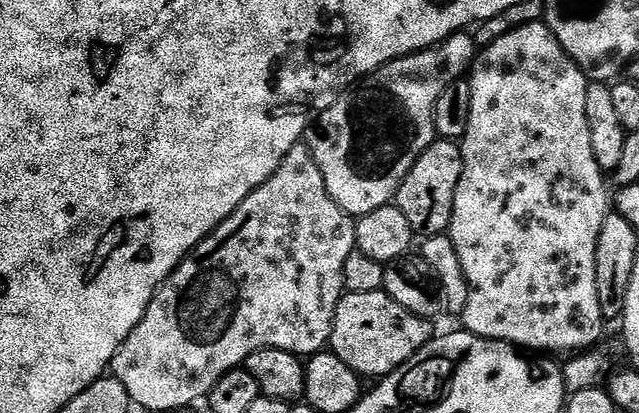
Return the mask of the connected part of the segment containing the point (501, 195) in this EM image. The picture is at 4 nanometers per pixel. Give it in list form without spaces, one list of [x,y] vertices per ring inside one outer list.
[[[544,21],[536,22],[535,24],[523,24],[523,28],[515,28],[515,32],[507,32],[507,36],[499,36],[499,40],[495,40],[495,44],[484,47],[476,55],[467,81],[471,88],[471,124],[467,124],[465,137],[460,139],[459,142],[461,155],[465,163],[463,164],[463,176],[459,180],[459,188],[455,188],[453,219],[447,231],[449,239],[455,244],[455,252],[459,252],[459,264],[463,264],[463,272],[469,281],[467,308],[460,314],[459,322],[465,325],[462,327],[470,334],[474,334],[480,338],[486,338],[488,342],[507,342],[509,345],[518,347],[525,352],[530,352],[529,350],[541,350],[537,352],[544,352],[549,356],[561,356],[557,354],[572,356],[578,352],[594,349],[600,343],[597,341],[600,340],[601,333],[604,332],[605,326],[607,326],[607,319],[603,316],[603,312],[599,306],[599,284],[597,283],[597,273],[595,272],[595,252],[599,244],[599,232],[603,232],[603,220],[607,220],[607,216],[611,213],[611,190],[609,194],[608,188],[605,187],[605,178],[607,182],[606,171],[599,168],[599,164],[595,160],[595,152],[591,148],[591,128],[587,124],[587,88],[591,83],[585,77],[585,73],[571,60],[571,56],[567,56],[567,52],[559,44],[559,40],[555,40],[551,28],[545,25]]]

